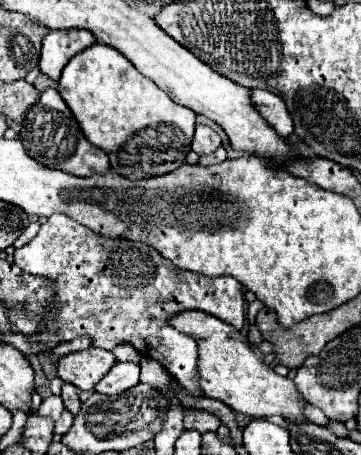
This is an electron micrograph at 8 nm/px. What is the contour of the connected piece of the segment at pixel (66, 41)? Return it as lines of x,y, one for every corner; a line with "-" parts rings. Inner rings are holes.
50,30
42,42
40,72
48,74
52,80
58,80
70,58
92,44
96,44
96,38
88,30

